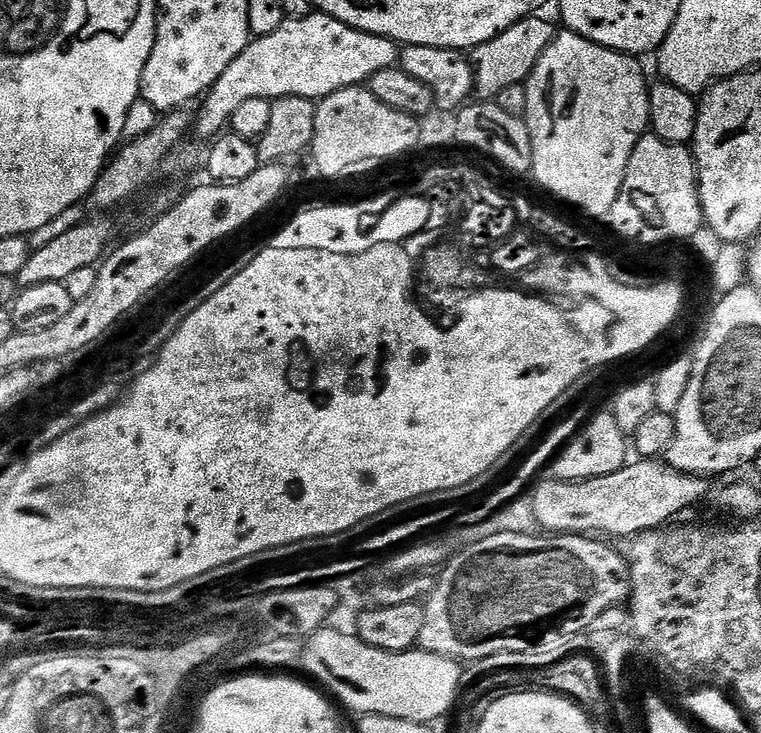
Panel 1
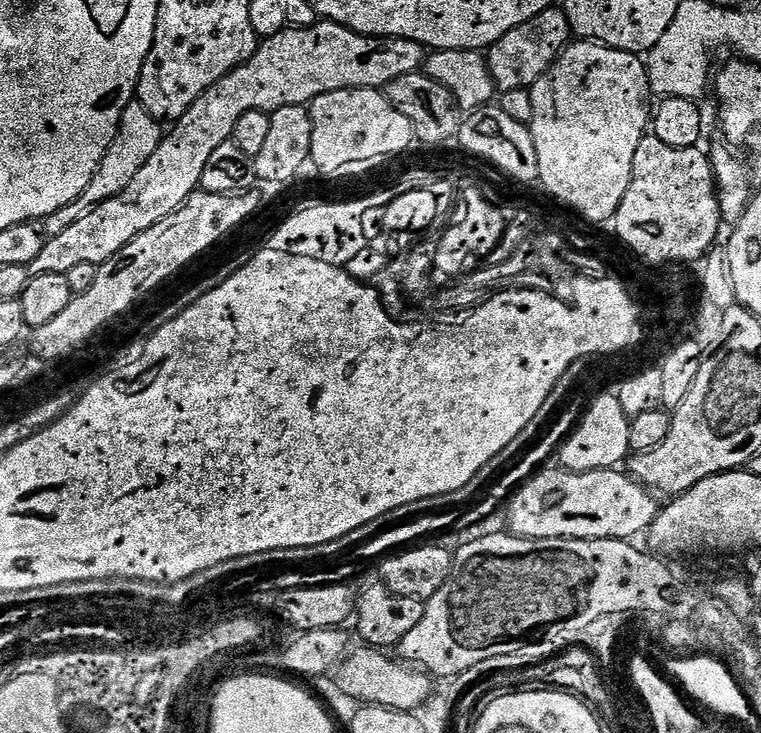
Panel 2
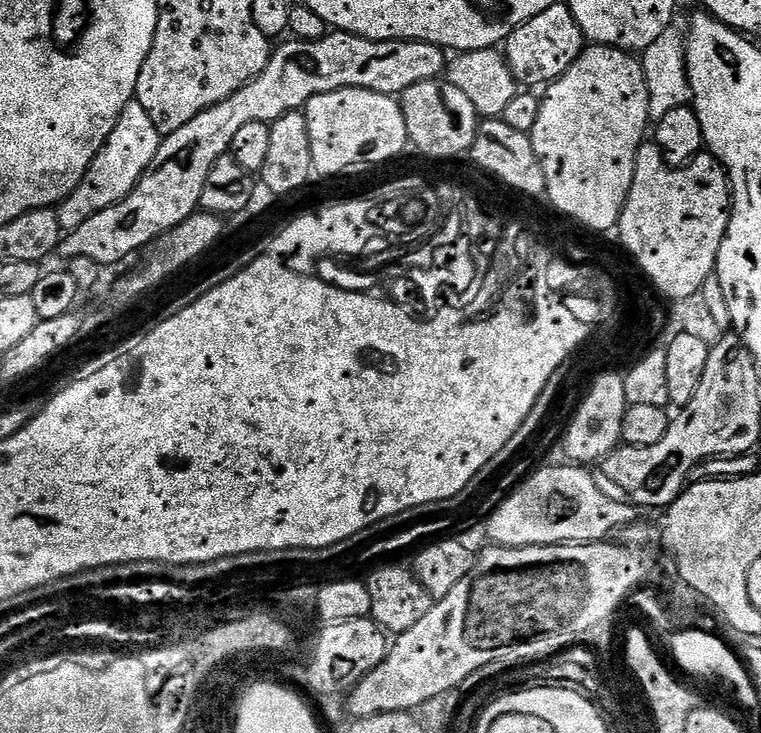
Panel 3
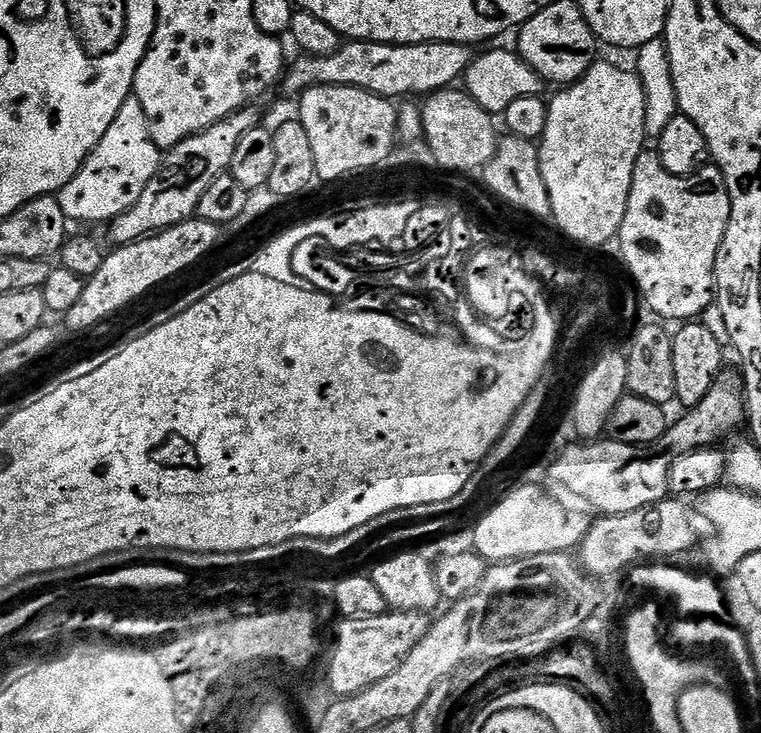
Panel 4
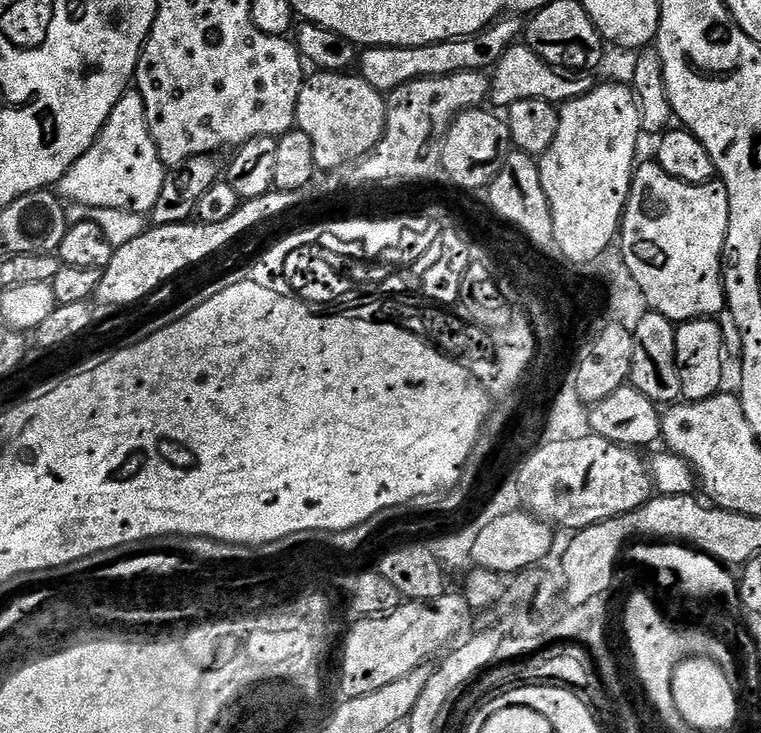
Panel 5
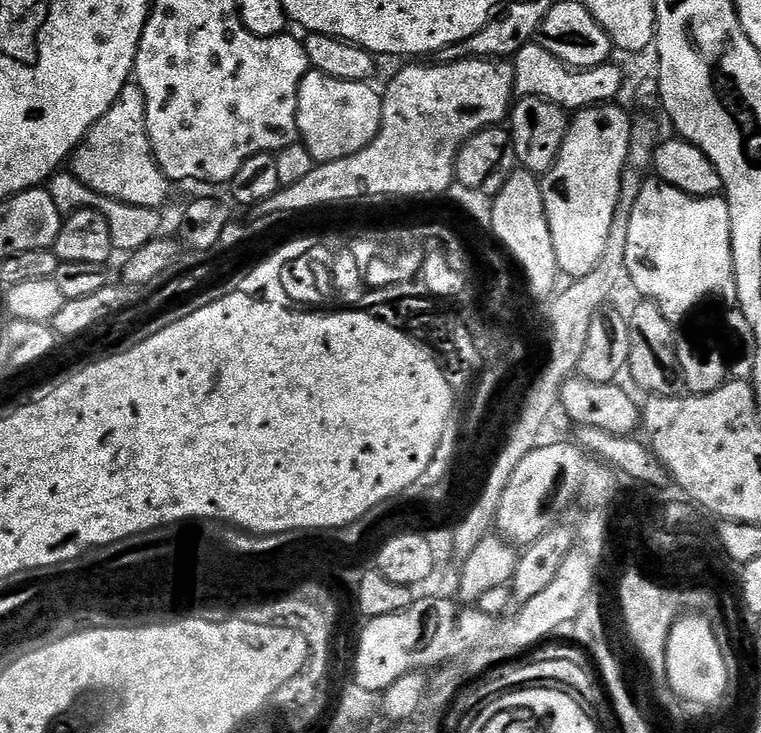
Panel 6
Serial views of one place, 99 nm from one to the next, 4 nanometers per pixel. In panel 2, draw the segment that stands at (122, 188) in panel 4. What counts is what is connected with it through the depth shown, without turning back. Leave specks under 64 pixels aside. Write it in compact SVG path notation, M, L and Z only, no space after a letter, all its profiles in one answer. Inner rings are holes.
M139 102L128 104L120 119L120 132L114 138L106 158L102 158L90 186L86 186L86 190L82 190L82 194L78 194L78 198L74 198L74 202L70 202L70 206L62 206L62 210L54 210L54 214L50 214L42 221L45 233L48 236L62 234L62 230L74 226L74 222L78 222L78 218L86 218L86 214L90 214L90 210L94 210L102 202L122 194L126 190L126 186L130 186L130 182L134 182L134 174L138 174L138 170L142 170L142 166L146 166L146 162L150 162L150 158L154 158L154 150L158 150L158 146L164 141L166 132L165 129L160 128L163 128L161 121L153 118L150 110L146 110L146 106L142 106Z

